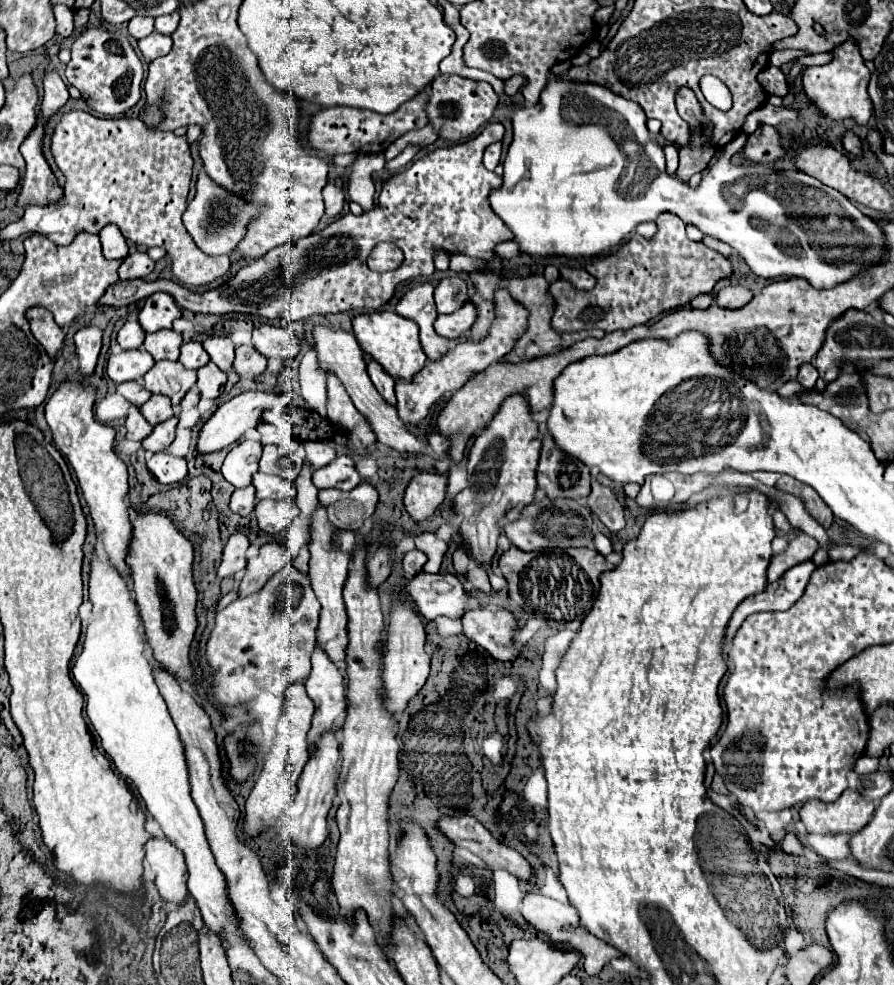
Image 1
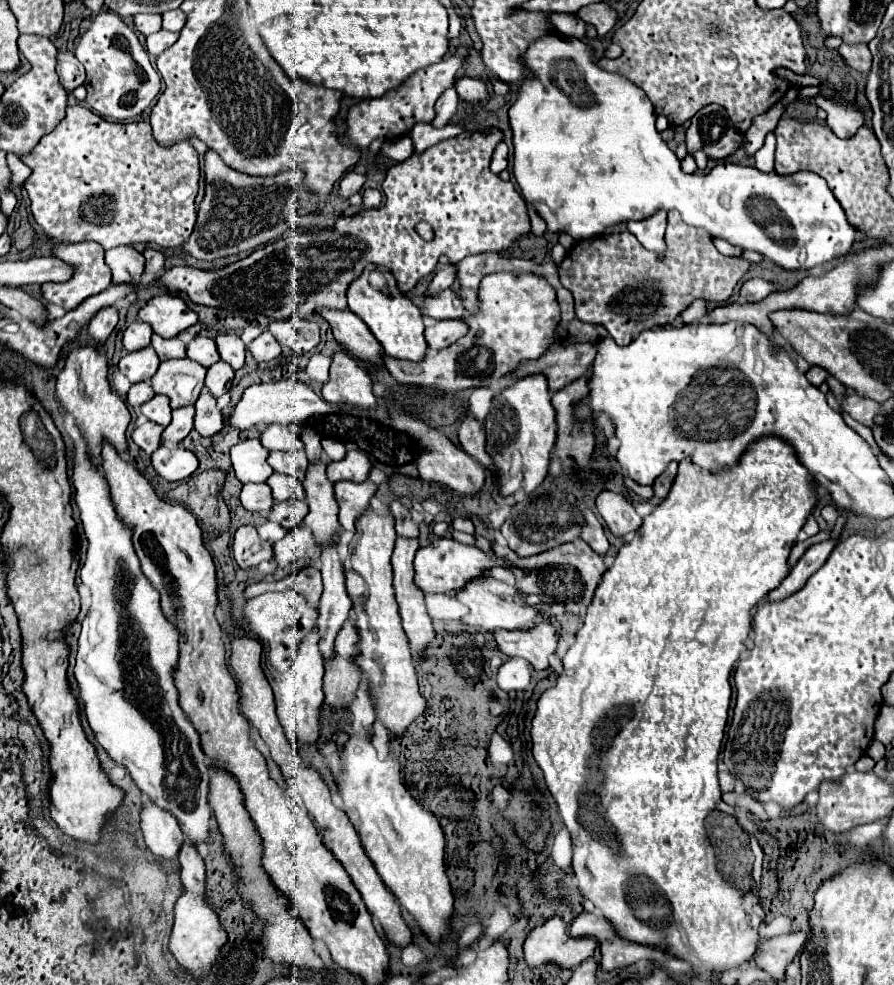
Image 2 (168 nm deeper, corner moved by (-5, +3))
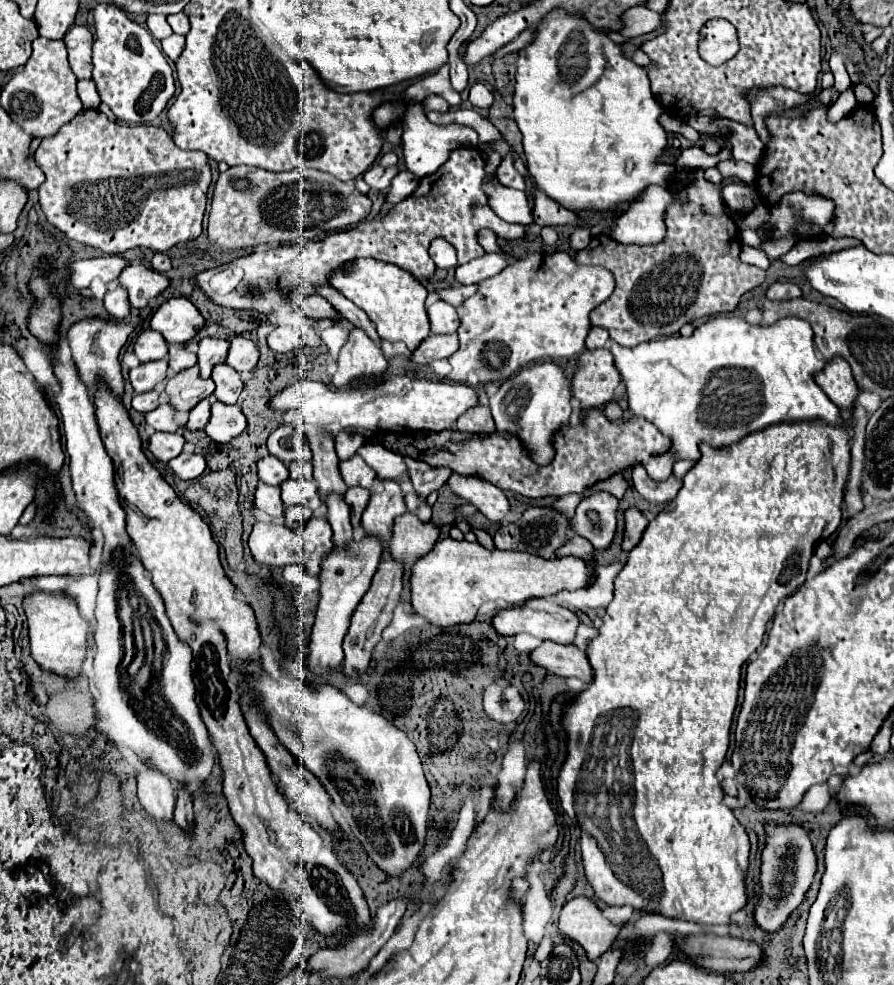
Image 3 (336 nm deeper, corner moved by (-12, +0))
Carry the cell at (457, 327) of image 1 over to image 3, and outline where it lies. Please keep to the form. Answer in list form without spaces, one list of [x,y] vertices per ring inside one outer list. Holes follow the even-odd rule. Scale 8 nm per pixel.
[[[430,335],[416,351],[412,351],[410,361],[418,365],[428,365],[436,359],[448,359],[458,349],[458,335]]]

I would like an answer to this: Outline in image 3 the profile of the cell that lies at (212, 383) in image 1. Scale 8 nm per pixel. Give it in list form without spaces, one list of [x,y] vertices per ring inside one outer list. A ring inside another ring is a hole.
[[[226,363],[214,367],[212,381],[216,383],[214,397],[218,401],[222,401],[222,403],[236,403],[240,393],[242,393],[242,389],[244,389],[244,383],[242,383],[240,375]]]

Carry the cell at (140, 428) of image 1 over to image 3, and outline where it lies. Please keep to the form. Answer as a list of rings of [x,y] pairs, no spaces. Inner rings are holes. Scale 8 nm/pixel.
[[[154,433],[148,445],[152,455],[164,463],[182,453],[182,447],[184,447],[184,437],[180,433]]]

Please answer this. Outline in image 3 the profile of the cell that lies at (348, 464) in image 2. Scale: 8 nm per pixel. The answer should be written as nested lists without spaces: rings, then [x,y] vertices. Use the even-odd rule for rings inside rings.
[[[354,455],[346,461],[340,461],[340,473],[344,477],[344,483],[348,487],[366,487],[372,489],[372,481],[376,479],[376,471],[366,465],[366,461],[360,455]]]

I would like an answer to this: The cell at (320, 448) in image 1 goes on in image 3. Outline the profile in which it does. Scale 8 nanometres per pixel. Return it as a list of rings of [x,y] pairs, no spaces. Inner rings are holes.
[[[340,429],[336,433],[334,441],[336,441],[336,453],[338,453],[340,459],[350,459],[366,443],[366,439],[364,439],[362,433],[348,431],[348,429]]]

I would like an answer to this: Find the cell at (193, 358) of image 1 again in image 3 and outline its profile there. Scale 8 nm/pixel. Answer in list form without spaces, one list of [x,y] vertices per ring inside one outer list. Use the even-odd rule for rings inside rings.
[[[206,337],[206,339],[200,341],[198,367],[200,367],[200,377],[202,377],[202,379],[208,379],[208,377],[210,377],[214,365],[226,361],[228,347],[230,347],[230,341],[226,341],[226,339]]]

